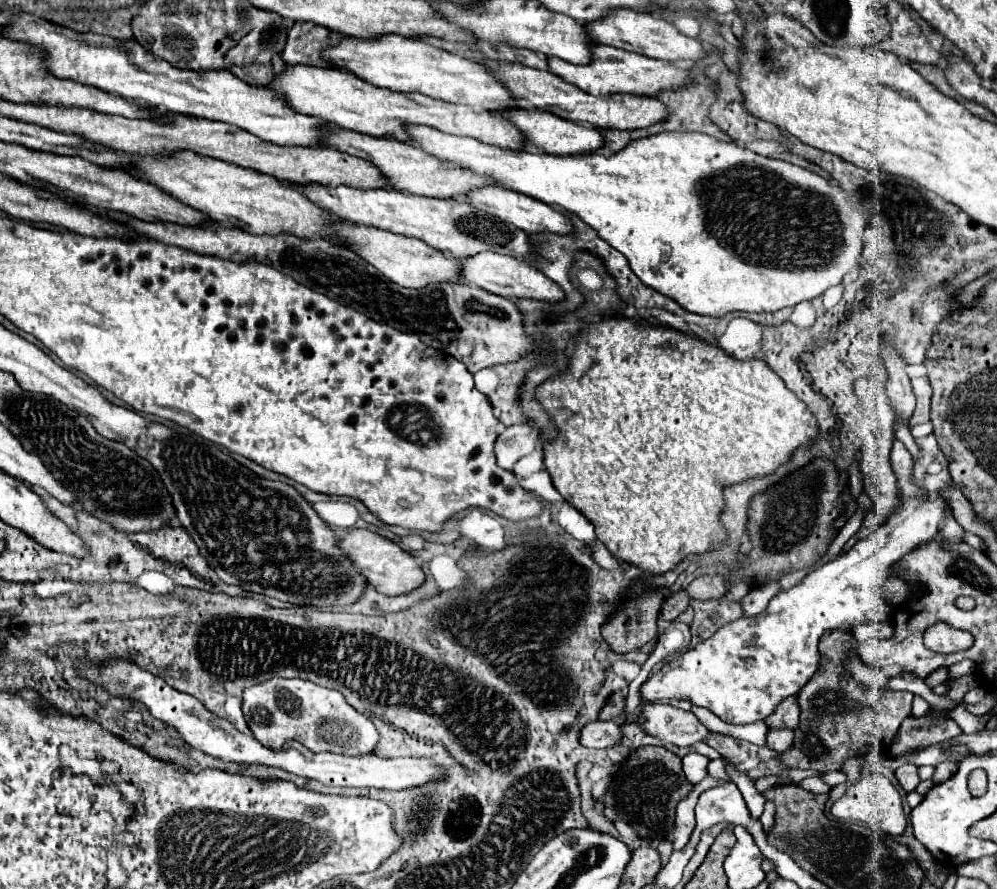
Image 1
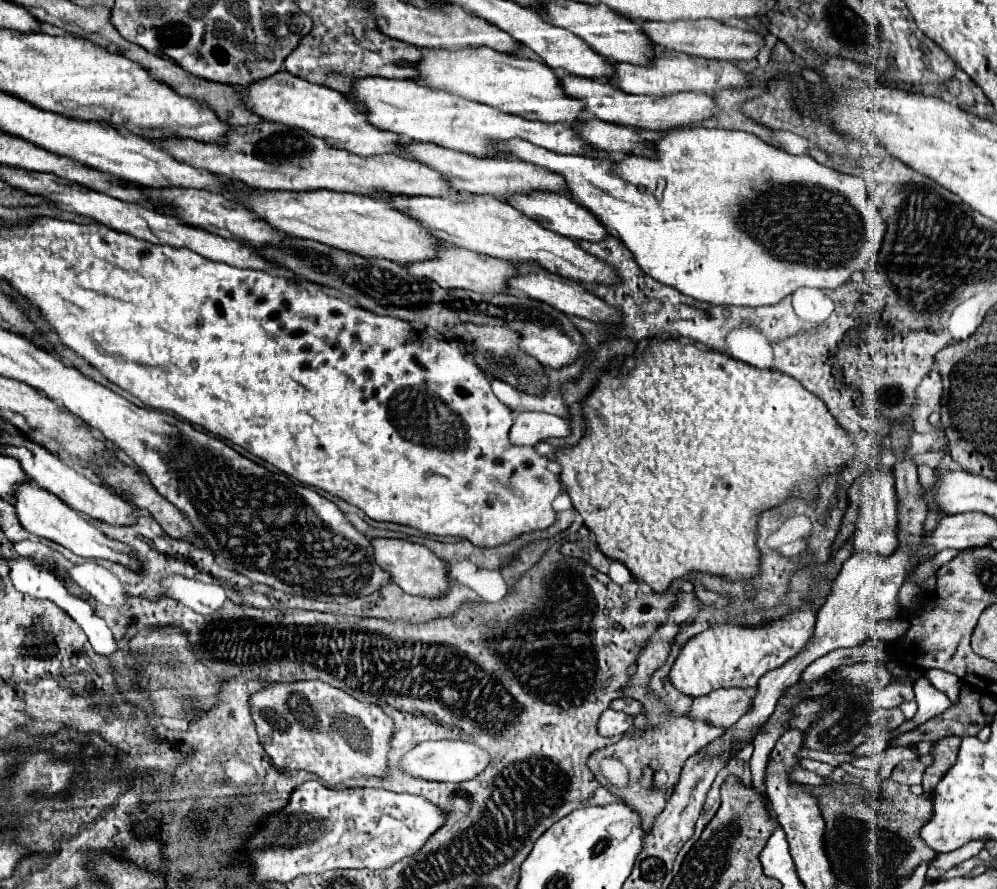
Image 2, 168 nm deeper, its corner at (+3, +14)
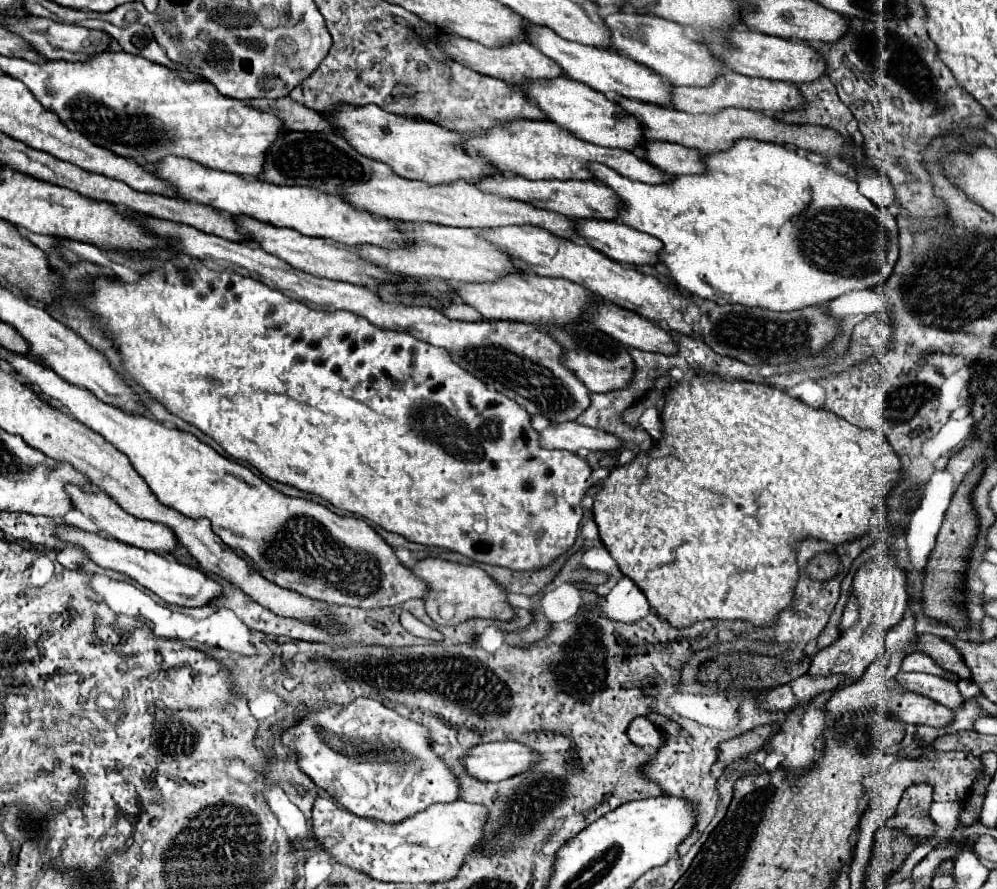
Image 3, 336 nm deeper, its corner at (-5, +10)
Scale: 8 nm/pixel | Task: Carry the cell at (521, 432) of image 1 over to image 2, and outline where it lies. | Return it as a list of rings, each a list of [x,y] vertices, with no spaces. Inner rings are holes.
[[[522,411],[516,415],[510,429],[510,441],[514,445],[536,445],[552,437],[568,437],[570,425],[556,415]]]

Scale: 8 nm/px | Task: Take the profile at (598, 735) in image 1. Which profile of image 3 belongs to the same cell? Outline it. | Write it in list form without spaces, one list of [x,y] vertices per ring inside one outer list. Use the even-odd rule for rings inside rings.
[[[636,717],[630,721],[626,735],[632,743],[636,745],[652,745],[652,747],[660,747],[664,743],[662,733],[658,731],[658,727],[654,727],[646,717]]]

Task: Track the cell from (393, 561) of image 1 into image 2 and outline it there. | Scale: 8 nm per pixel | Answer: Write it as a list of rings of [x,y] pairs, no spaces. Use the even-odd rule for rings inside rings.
[[[372,539],[376,563],[392,575],[392,581],[400,585],[408,595],[438,599],[448,593],[448,567],[428,547],[402,541],[402,539]]]

